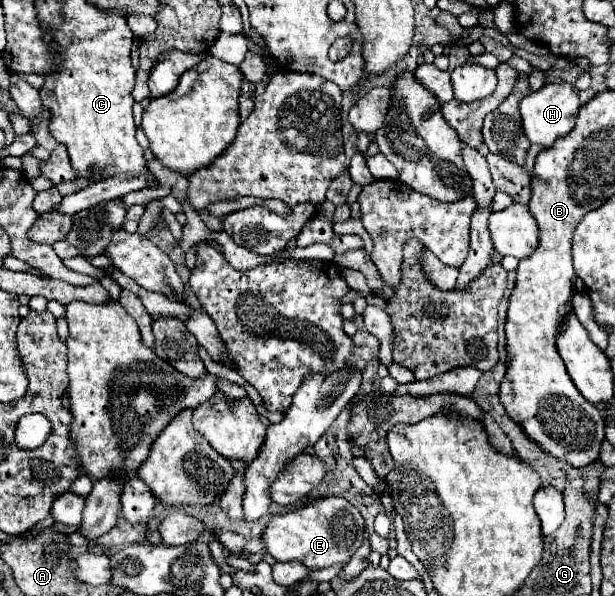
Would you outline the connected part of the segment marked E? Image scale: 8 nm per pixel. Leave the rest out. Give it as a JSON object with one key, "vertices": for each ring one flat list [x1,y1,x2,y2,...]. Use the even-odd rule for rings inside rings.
{"vertices":[[329,496,293,512,275,514,261,538,267,546,267,552,277,562,297,560,309,570,323,570,333,564,347,564,351,560,353,552,365,540,365,522,351,502]]}

